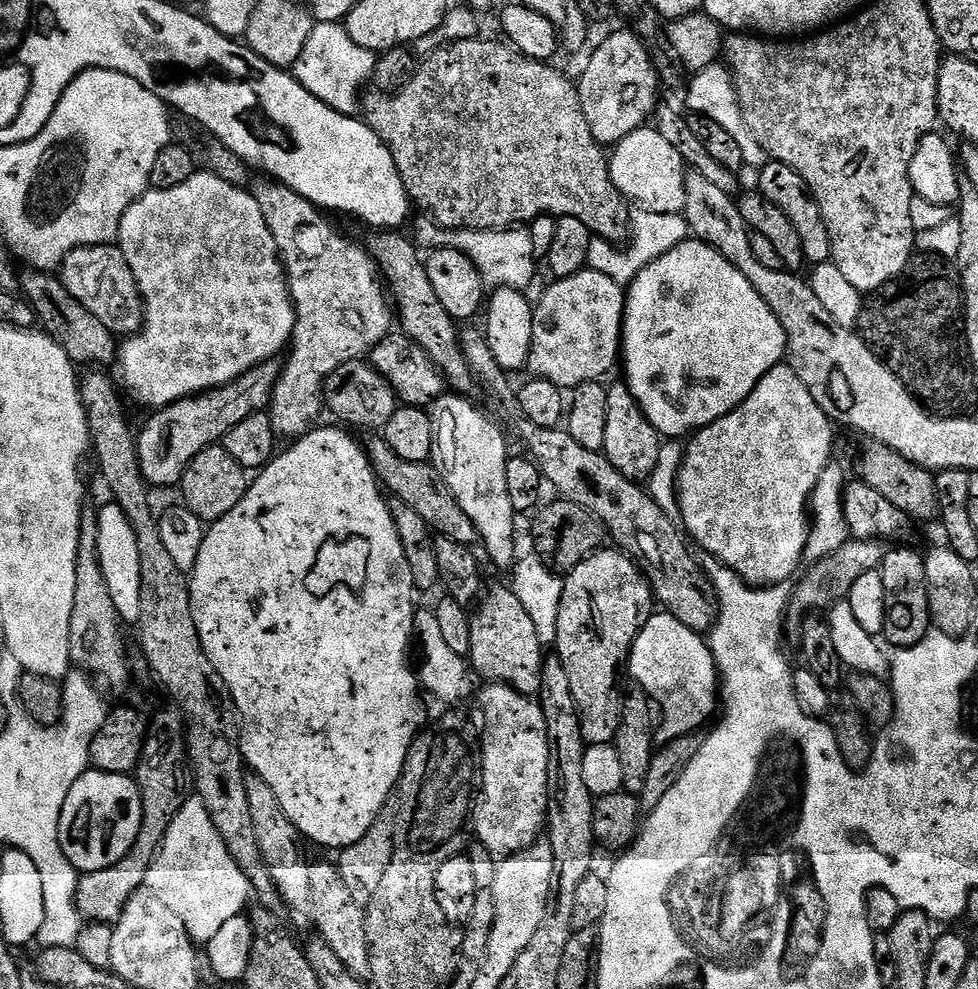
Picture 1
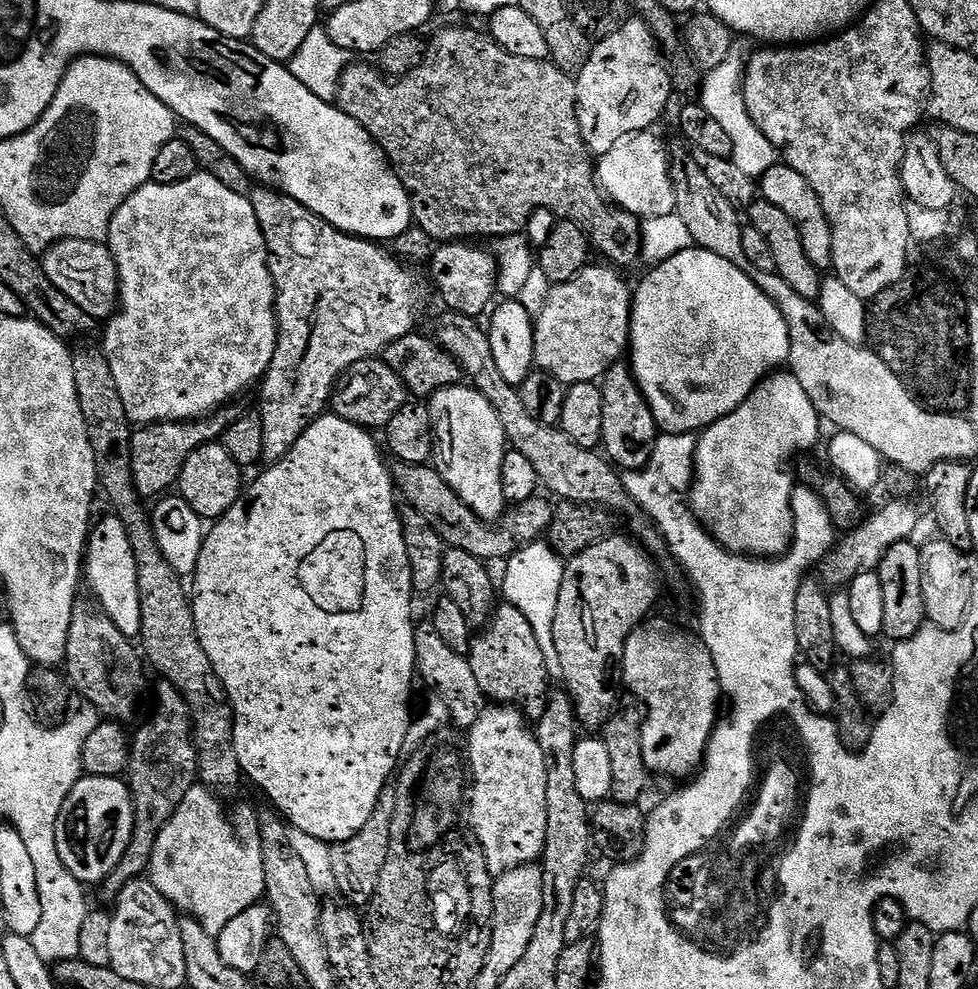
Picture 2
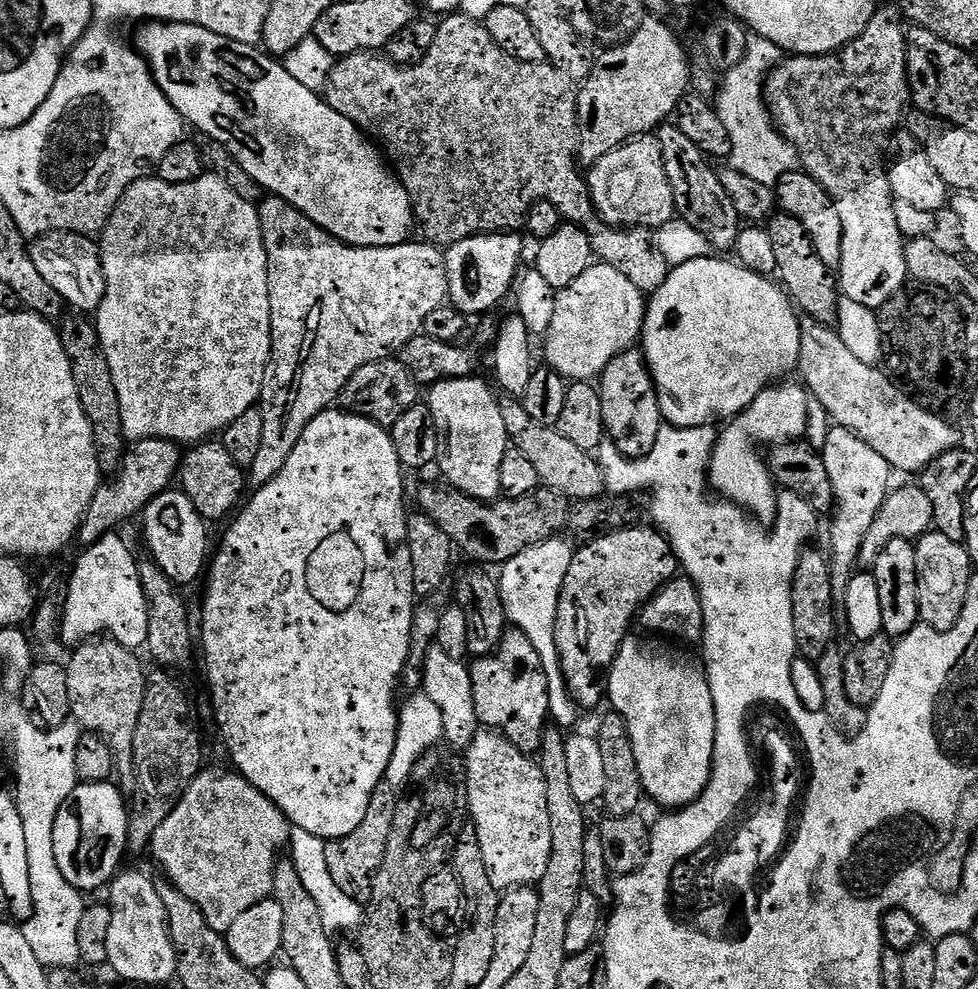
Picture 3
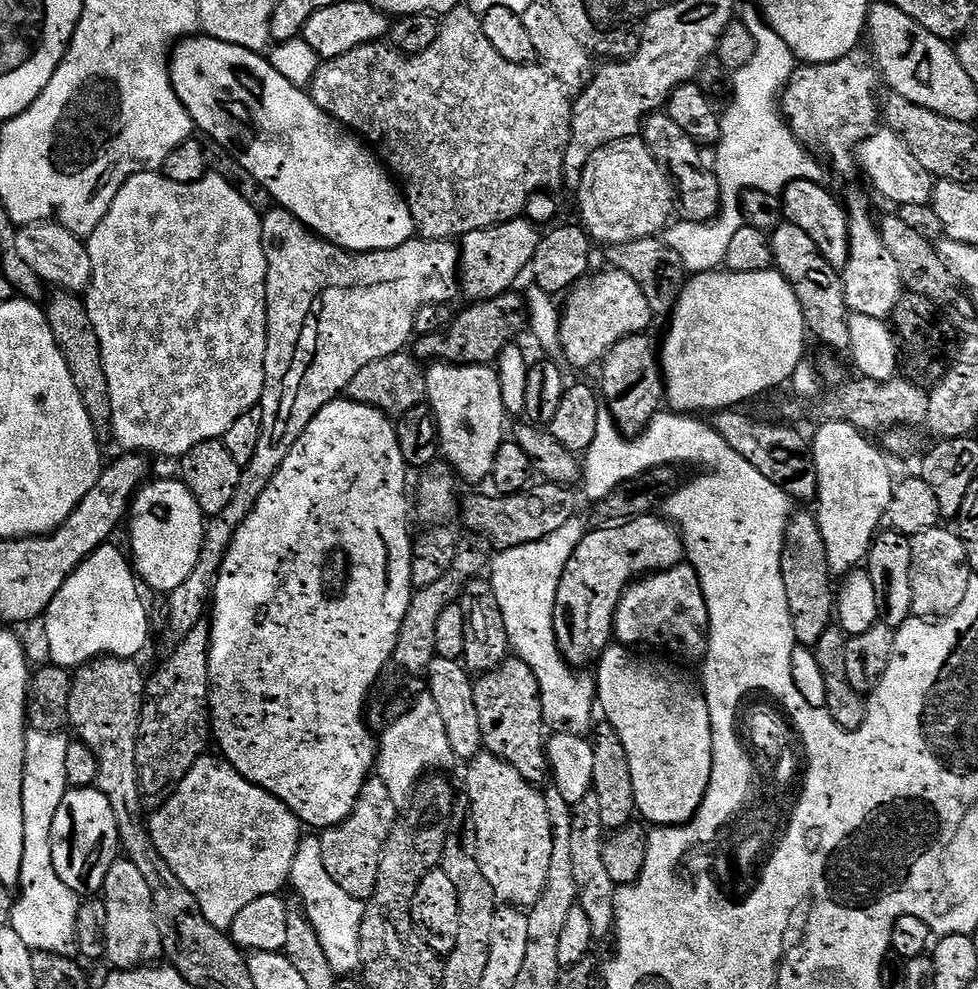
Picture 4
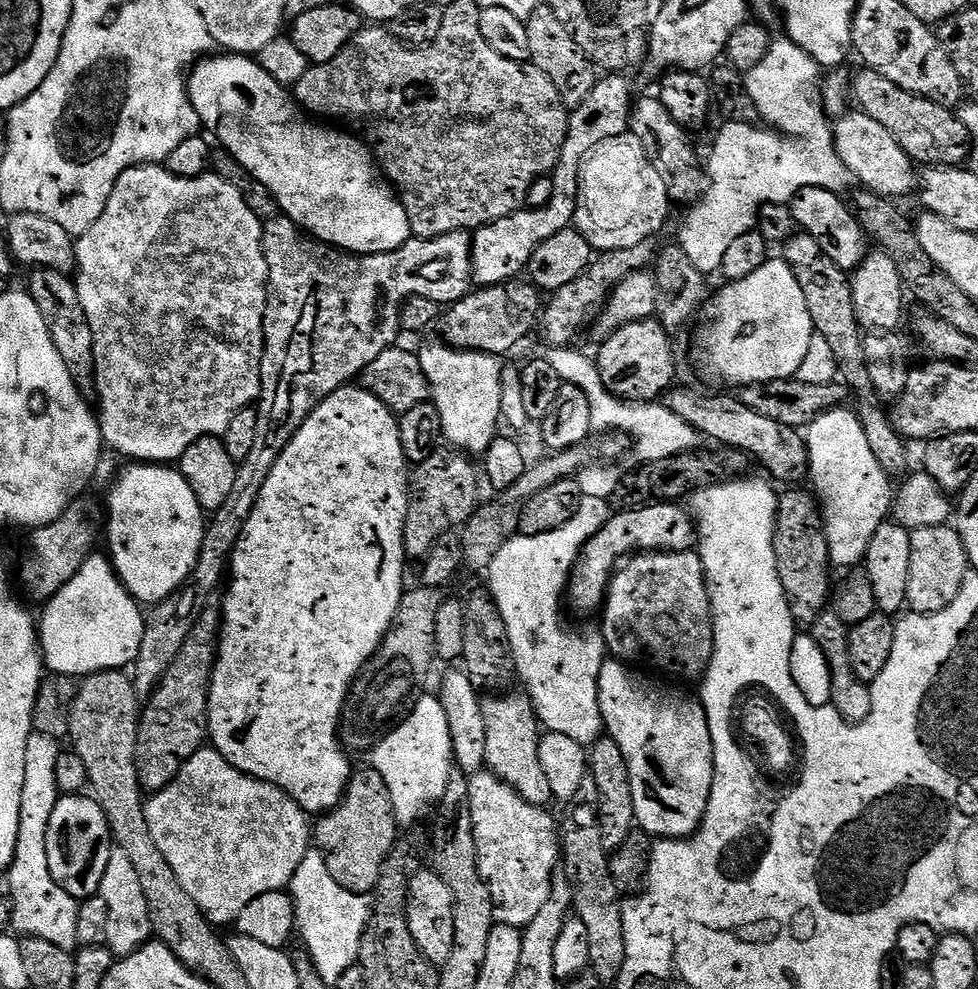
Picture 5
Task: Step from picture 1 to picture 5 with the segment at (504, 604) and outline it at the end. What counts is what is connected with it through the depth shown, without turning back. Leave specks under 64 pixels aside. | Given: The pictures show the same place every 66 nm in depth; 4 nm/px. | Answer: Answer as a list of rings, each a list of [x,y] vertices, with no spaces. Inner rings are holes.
[[[512,691],[489,695],[482,703],[482,718],[486,718],[486,768],[526,798],[526,802],[548,806],[553,799],[540,757],[542,725],[527,692]]]

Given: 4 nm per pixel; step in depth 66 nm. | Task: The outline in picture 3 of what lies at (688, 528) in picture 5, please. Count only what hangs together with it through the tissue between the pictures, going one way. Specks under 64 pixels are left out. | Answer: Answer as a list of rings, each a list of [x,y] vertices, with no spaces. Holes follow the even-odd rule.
[[[633,526],[630,528],[620,528],[616,532],[605,531],[603,534],[597,535],[589,542],[585,548],[577,547],[575,549],[572,561],[570,562],[569,570],[566,571],[564,585],[561,586],[560,600],[557,603],[557,616],[556,616],[556,646],[557,654],[560,659],[562,674],[567,684],[569,694],[581,709],[596,708],[601,703],[602,705],[606,700],[606,681],[608,678],[608,670],[611,668],[614,658],[618,654],[620,644],[629,635],[630,629],[628,627],[634,624],[637,619],[638,613],[657,592],[660,591],[664,585],[669,584],[670,581],[677,579],[678,576],[678,561],[676,555],[672,552],[672,547],[668,539],[655,527],[647,526]]]

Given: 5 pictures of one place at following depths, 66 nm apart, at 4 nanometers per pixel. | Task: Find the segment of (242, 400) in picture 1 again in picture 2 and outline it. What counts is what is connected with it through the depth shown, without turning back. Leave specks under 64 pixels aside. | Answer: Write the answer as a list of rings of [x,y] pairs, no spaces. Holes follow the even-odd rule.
[[[225,406],[219,412],[205,416],[203,420],[187,422],[165,420],[159,424],[137,427],[132,434],[132,469],[134,470],[134,486],[141,497],[160,498],[169,490],[175,489],[186,458],[190,458],[190,454],[194,454],[194,450],[198,450],[203,444],[219,441],[223,437],[224,431],[237,418],[238,412],[234,409],[235,407]]]

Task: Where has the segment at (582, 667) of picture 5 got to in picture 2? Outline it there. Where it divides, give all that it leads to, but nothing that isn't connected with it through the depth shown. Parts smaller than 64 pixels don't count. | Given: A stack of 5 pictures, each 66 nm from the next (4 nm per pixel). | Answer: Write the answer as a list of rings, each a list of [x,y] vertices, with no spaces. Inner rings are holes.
[[[537,542],[525,545],[515,555],[509,557],[504,566],[506,567],[506,572],[504,574],[504,584],[502,580],[503,597],[507,603],[512,604],[525,615],[526,620],[530,622],[530,626],[534,629],[543,657],[550,662],[554,662],[557,658],[557,648],[554,646],[553,624],[554,614],[557,610],[558,591],[561,590],[561,582],[564,577],[564,565],[563,559],[557,556],[546,542]]]

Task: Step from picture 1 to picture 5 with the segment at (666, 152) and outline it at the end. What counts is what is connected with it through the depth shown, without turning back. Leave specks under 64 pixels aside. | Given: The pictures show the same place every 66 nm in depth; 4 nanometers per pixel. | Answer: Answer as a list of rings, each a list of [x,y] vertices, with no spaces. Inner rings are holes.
[[[631,131],[598,142],[580,167],[580,192],[576,195],[575,227],[597,253],[621,252],[649,243],[668,218],[670,201],[666,182],[650,162],[646,146]]]

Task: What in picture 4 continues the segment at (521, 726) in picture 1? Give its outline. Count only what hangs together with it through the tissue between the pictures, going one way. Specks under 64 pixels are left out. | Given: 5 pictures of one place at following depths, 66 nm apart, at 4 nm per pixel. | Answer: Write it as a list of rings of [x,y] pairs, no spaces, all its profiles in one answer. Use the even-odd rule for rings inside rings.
[[[487,750],[481,752],[467,768],[466,800],[478,834],[478,862],[482,866],[482,874],[486,874],[486,882],[494,886],[494,894],[501,905],[531,909],[546,886],[550,854],[554,854],[544,792],[537,785],[526,782],[514,766]]]

